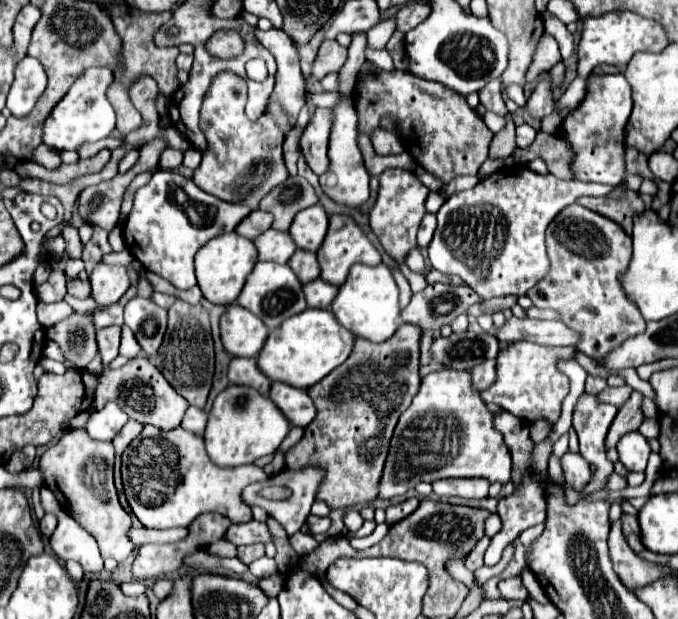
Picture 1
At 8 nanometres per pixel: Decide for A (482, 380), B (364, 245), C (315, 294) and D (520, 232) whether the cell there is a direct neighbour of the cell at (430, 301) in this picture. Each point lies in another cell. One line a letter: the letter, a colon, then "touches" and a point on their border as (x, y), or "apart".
A: apart
B: apart
C: apart
D: touches (472, 291)

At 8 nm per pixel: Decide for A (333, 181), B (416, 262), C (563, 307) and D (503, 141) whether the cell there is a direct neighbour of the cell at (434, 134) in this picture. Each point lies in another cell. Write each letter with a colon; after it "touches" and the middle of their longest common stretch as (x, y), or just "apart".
A: touches (356, 113)
B: apart
C: apart
D: touches (489, 145)

